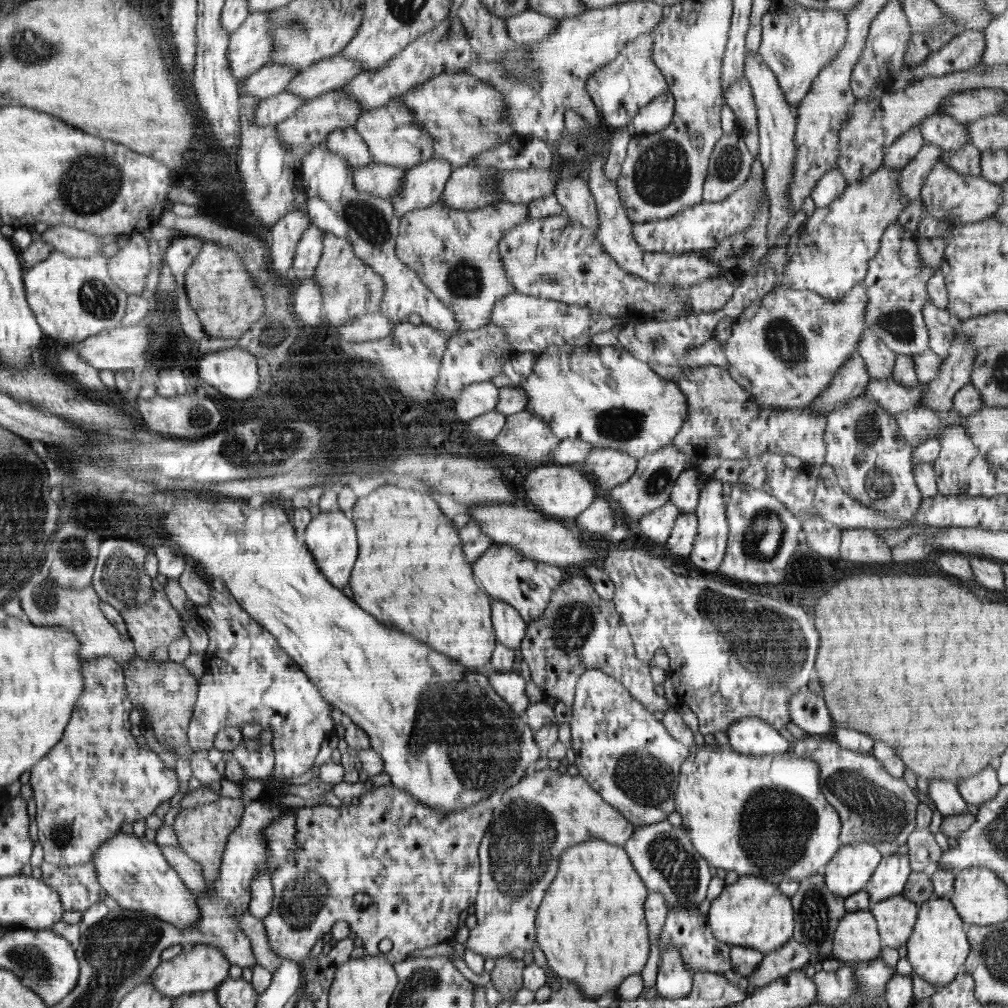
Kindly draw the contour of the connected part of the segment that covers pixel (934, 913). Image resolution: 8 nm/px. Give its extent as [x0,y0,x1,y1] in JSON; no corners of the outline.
[907,898,970,988]

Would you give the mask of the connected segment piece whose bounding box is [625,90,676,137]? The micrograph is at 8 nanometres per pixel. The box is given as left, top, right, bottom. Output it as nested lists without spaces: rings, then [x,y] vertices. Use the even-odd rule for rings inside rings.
[[[668,90],[664,96],[652,101],[646,108],[640,109],[634,120],[625,128],[631,132],[632,137],[660,132],[671,124],[675,116],[675,106],[674,95]]]

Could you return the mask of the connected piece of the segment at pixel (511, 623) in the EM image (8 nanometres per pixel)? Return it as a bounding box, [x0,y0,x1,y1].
[491,600,527,651]

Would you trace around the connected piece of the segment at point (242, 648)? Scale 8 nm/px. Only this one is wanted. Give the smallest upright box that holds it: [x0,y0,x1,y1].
[187,581,334,780]

